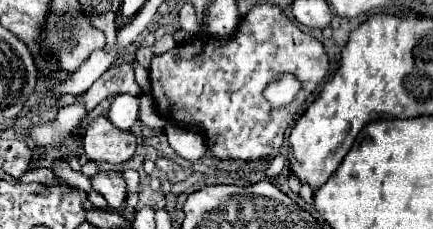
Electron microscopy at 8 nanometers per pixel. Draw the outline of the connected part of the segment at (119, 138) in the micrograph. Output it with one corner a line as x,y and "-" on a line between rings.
105,116
93,118
83,136
85,154
93,162
123,164
135,154
135,136
115,128

